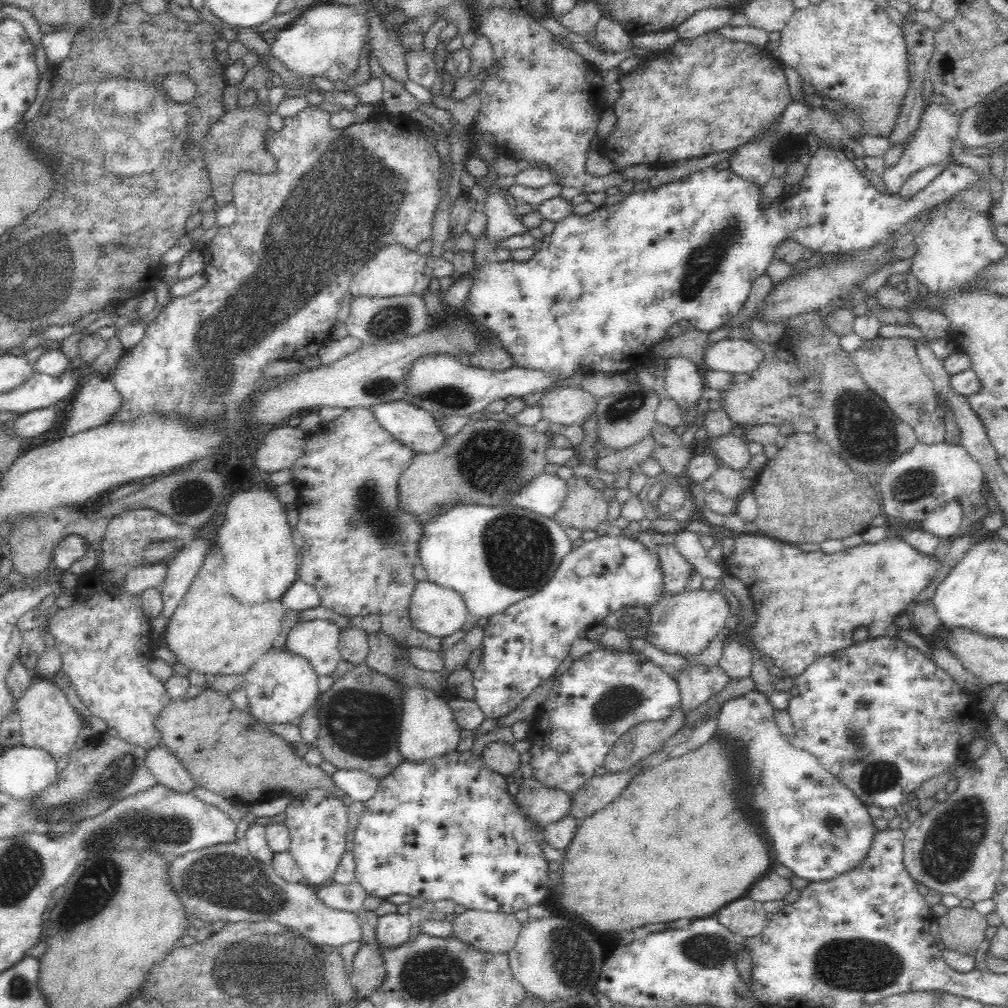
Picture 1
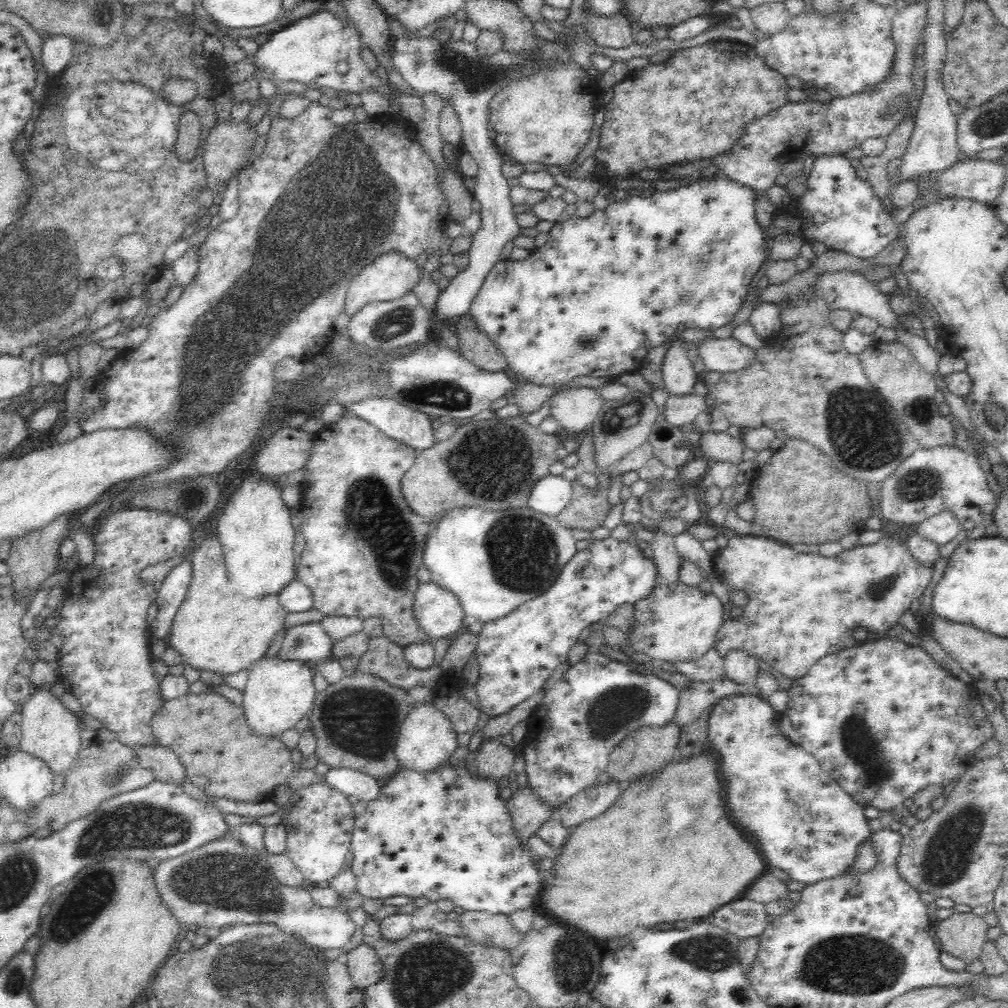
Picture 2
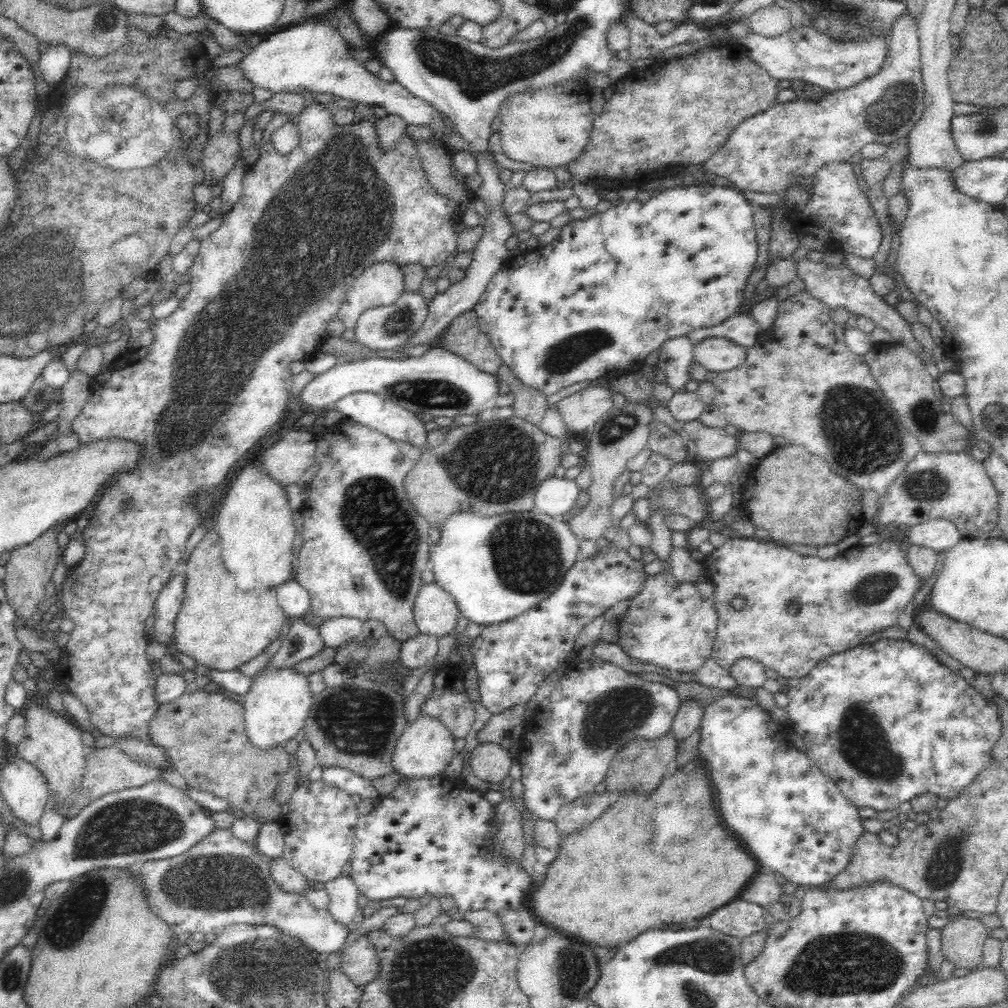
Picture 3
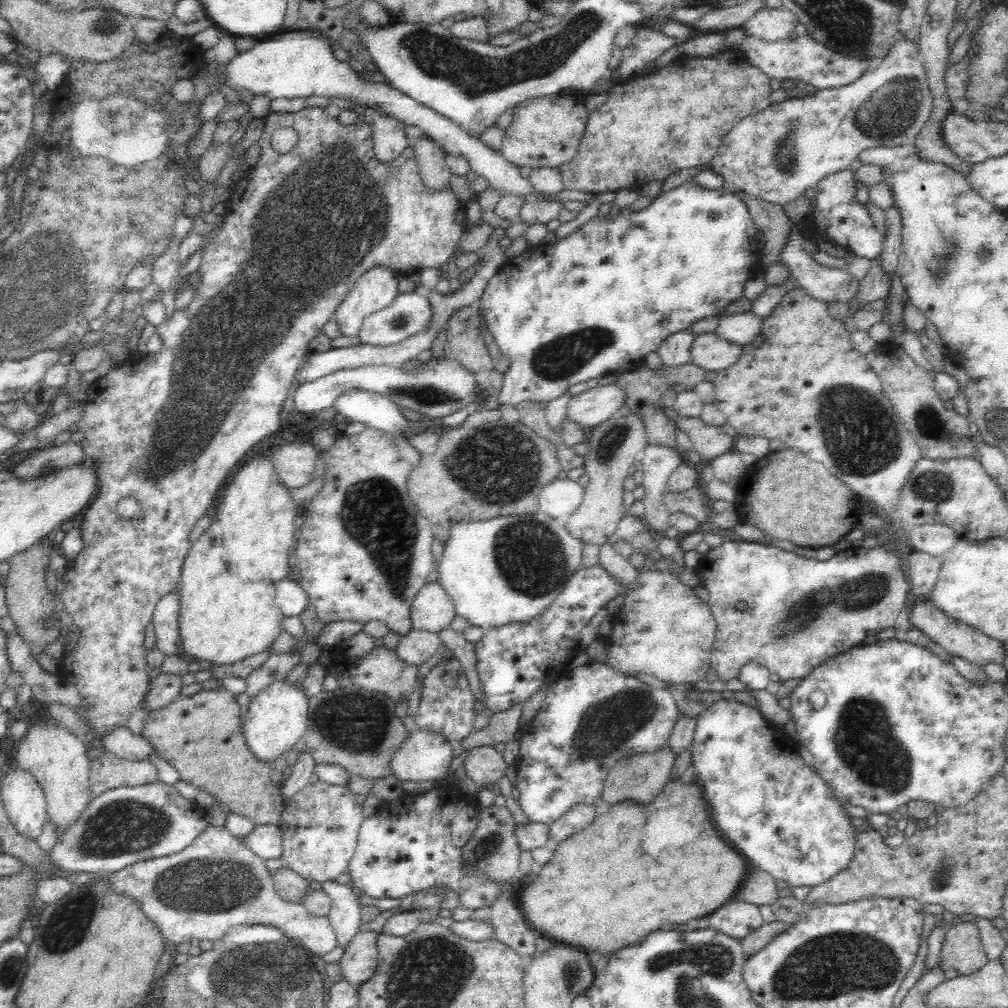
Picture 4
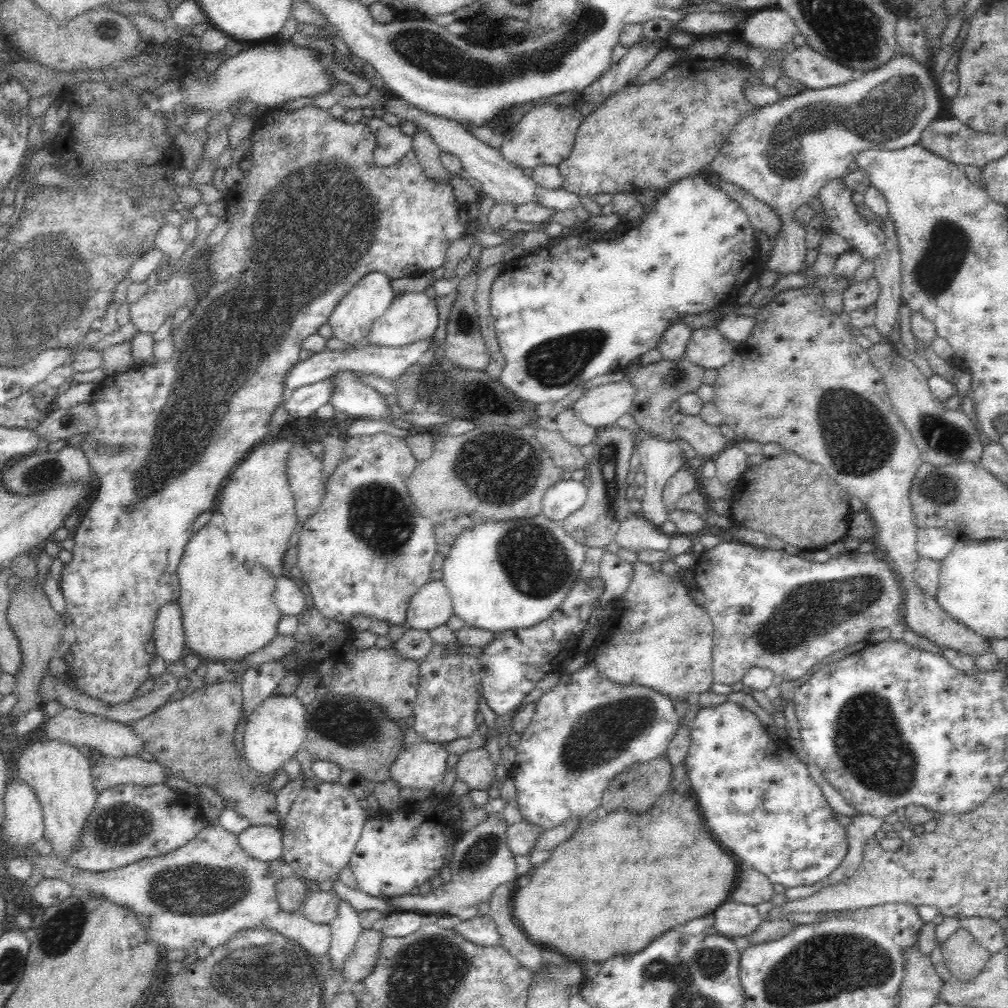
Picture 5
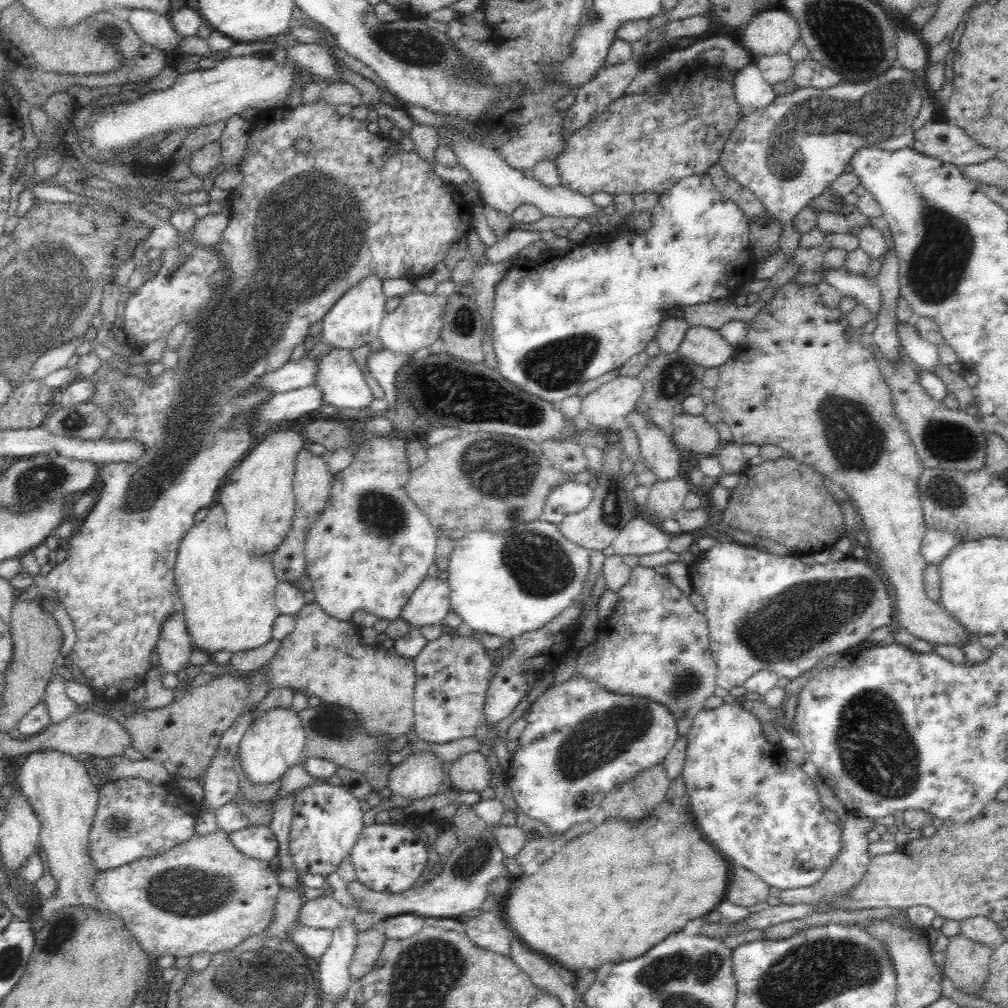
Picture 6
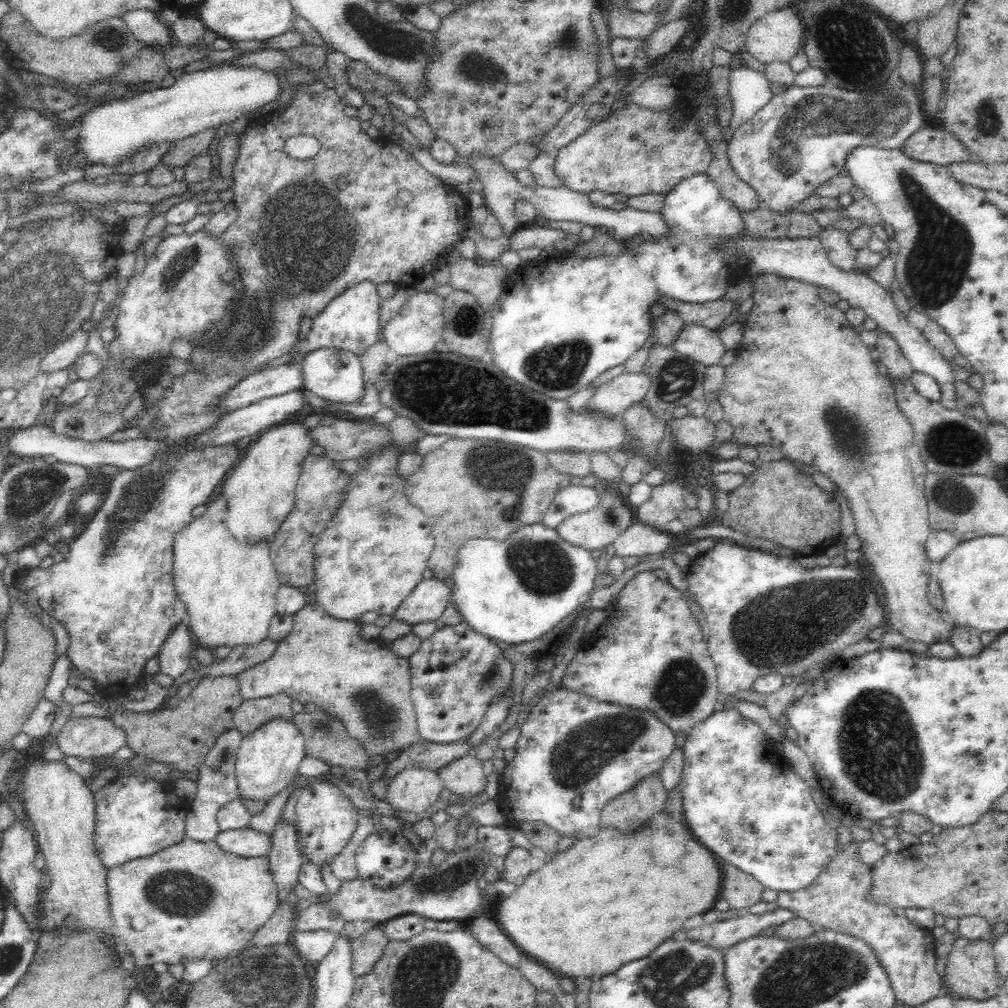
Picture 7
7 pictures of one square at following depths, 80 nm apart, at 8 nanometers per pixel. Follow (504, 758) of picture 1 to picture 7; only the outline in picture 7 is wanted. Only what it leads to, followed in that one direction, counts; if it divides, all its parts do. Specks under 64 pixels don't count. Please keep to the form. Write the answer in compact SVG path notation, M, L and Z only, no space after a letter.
M474 753L449 762L438 770L438 775L443 788L452 793L454 798L476 797L485 789L483 762L475 758Z

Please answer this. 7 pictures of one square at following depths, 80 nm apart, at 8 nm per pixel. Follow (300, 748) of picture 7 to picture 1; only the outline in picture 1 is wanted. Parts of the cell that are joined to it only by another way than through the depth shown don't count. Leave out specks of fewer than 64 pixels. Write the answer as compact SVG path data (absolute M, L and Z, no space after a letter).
M282 649L265 652L242 674L249 713L254 722L264 726L292 723L314 706L318 693L318 675L312 665L302 656Z

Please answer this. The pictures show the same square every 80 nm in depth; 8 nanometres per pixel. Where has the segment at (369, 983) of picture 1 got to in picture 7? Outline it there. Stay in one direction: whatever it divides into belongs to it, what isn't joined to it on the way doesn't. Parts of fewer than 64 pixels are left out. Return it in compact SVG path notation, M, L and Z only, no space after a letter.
M380 926L372 927L350 944L351 971L355 977L368 974L383 955L389 938Z

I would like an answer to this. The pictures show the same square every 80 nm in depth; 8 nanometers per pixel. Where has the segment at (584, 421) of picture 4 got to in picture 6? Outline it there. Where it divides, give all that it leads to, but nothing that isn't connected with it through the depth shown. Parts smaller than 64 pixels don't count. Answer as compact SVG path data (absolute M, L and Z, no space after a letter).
M618 375L584 397L581 413L588 419L590 427L597 426L599 431L606 431L614 420L635 410L644 387L638 376Z

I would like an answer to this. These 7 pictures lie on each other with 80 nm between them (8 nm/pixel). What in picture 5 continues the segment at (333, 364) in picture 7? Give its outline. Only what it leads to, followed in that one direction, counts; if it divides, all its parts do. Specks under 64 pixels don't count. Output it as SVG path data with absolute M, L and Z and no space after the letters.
M338 370L328 376L332 385L332 404L336 412L359 419L390 421L390 412L384 398L378 391L368 386L358 372Z

